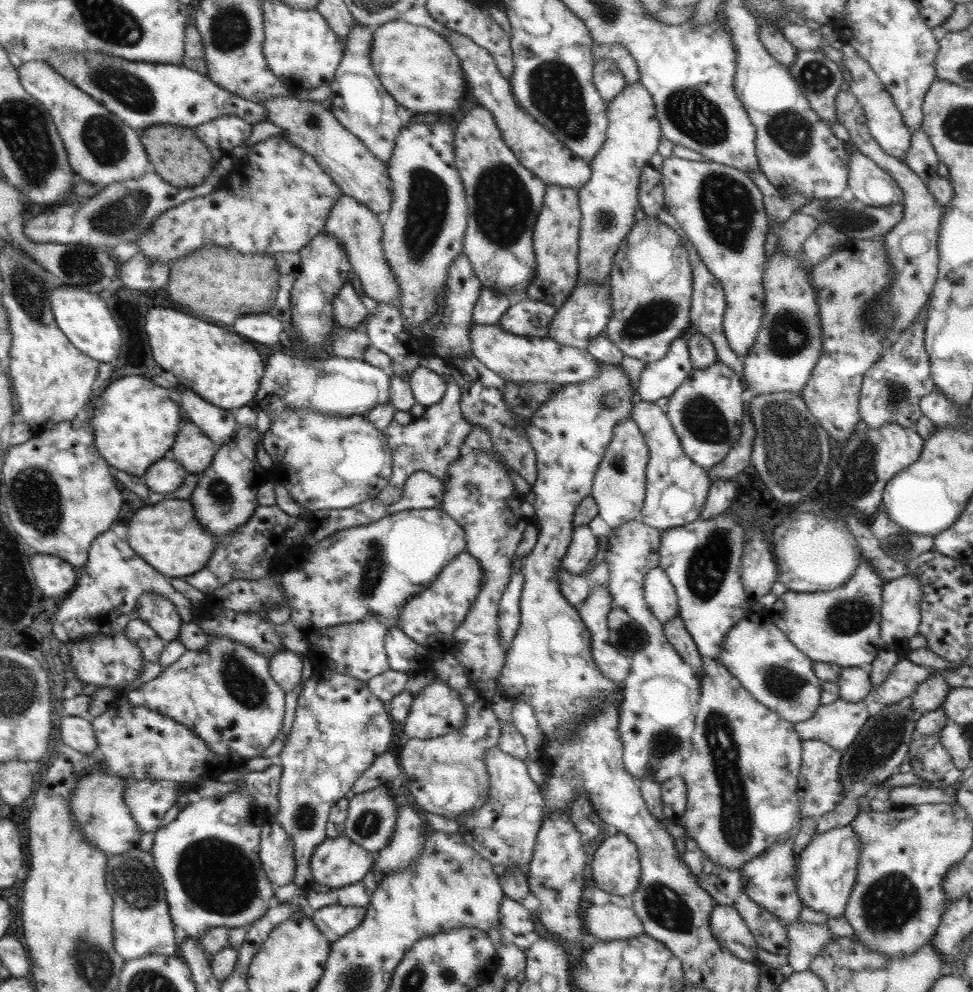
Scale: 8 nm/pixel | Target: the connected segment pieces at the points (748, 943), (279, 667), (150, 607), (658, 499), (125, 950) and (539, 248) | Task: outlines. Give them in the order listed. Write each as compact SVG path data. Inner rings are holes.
M716 904L710 913L710 930L717 941L746 962L759 962L758 943L734 907Z
M283 648L269 659L269 671L276 684L286 692L294 690L302 680L304 655Z
M143 594L137 600L138 618L142 619L166 644L178 639L183 620L176 607L165 596Z
M637 399L633 406L631 418L636 422L649 450L645 499L639 521L661 531L694 522L699 518L712 486L706 468L686 456L678 435L658 405Z
M138 846L124 854L108 857L106 866L106 888L113 900L112 920L114 920L114 948L125 961L142 958L149 954L172 956L179 947L174 941L174 927L165 898L162 877L158 875L151 851L141 850Z
M547 185L542 210L538 213L533 230L533 247L536 266L534 275L525 287L530 299L545 302L557 311L568 300L570 293L579 282L578 251L581 210L578 189Z

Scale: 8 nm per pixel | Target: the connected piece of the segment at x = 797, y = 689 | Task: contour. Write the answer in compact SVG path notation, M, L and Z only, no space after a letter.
M766 611L741 618L728 631L721 644L720 660L758 702L777 712L784 720L804 722L821 705L822 680L813 671L813 660L790 642Z

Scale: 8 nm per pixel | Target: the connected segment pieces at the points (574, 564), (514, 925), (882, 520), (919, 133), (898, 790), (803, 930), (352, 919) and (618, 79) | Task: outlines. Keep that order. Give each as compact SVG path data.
M588 523L574 526L572 540L562 557L561 566L572 574L583 574L597 552L597 540L591 533Z
M507 897L500 904L499 922L502 927L507 928L515 935L524 935L539 930L535 914L528 911L523 904Z
M884 511L873 515L869 527L882 550L899 564L933 548L933 536L919 535L898 526Z
M918 129L912 133L911 145L907 153L902 161L922 180L929 181L937 175L938 155L936 155L935 148L923 130Z
M914 784L892 787L889 797L894 807L914 806L918 804L954 804L957 802L957 789L950 786L946 788L919 787Z
M795 920L787 926L788 962L794 971L809 970L809 964L815 956L836 936L833 936L825 923L802 922Z
M330 905L315 910L310 916L316 928L330 942L353 931L364 918L366 907Z
M601 58L593 65L593 81L600 96L608 103L627 85L625 76L611 58Z

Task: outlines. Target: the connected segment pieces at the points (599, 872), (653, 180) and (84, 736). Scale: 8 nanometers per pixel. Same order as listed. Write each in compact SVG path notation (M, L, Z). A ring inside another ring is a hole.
M623 833L608 835L599 847L591 850L589 864L593 880L598 888L610 895L628 896L638 889L640 880L640 854L638 849Z
M647 164L640 175L638 200L647 216L656 217L665 206L661 172Z
M78 694L76 700L65 700L64 709L68 716L60 720L60 740L84 755L97 752L97 740L91 723L94 717L89 714L90 702L91 697L86 694ZM74 704L78 706L74 708Z

